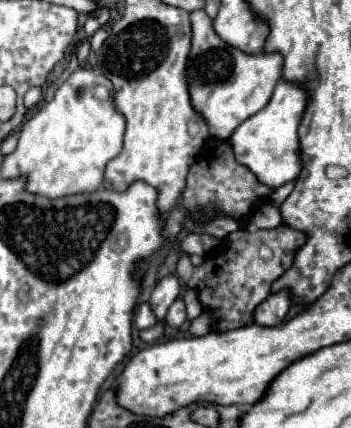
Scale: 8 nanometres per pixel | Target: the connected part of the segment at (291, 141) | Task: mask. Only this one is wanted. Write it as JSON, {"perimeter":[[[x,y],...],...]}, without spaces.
{"perimeter":[[[280,81],[272,93],[270,103],[262,111],[246,119],[240,127],[236,127],[230,137],[236,161],[240,165],[246,165],[260,179],[260,183],[272,189],[294,181],[302,169],[298,155],[298,125],[304,115],[306,101],[308,97],[304,89],[294,83]]]}

